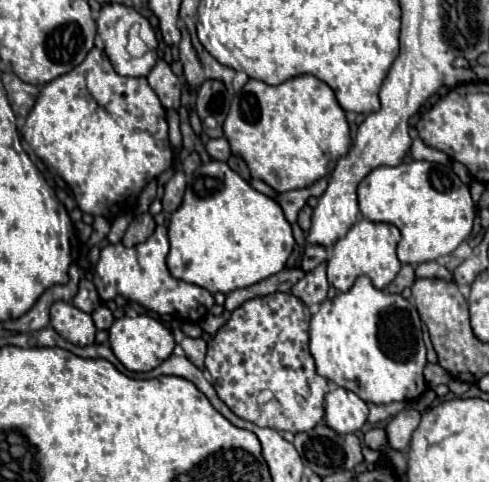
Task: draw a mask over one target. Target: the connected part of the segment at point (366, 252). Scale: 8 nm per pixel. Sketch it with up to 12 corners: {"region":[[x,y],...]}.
{"region":[[358,221],[332,245],[328,281],[348,291],[360,275],[384,289],[402,267],[400,231]]}

